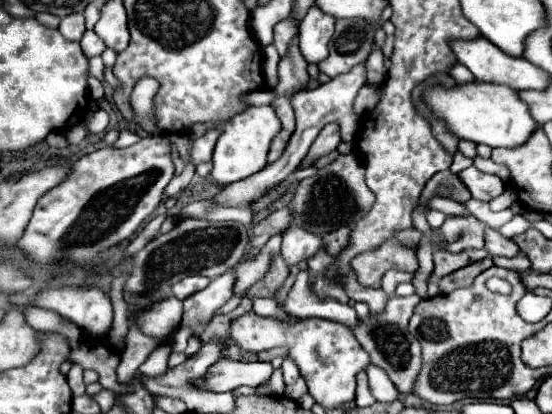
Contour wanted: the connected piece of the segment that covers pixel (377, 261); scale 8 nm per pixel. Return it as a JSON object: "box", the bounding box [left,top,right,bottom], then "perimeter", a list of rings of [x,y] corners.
{"box":[351,240,417,288],"perimeter":[[[387,240],[375,250],[361,252],[351,260],[351,268],[357,276],[357,282],[361,286],[369,288],[381,288],[381,278],[387,270],[403,270],[403,272],[415,272],[417,270],[417,258],[415,252],[397,240]]]}

